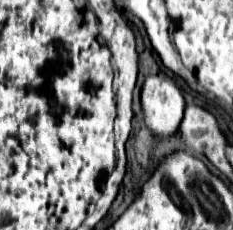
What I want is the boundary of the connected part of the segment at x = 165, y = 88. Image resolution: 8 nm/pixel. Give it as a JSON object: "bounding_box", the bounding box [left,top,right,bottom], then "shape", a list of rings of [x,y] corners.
{"bounding_box":[140,76,184,139],"shape":[[[168,76],[146,77],[140,91],[144,123],[158,139],[168,139],[178,131],[184,113],[184,97],[175,81]]]}

